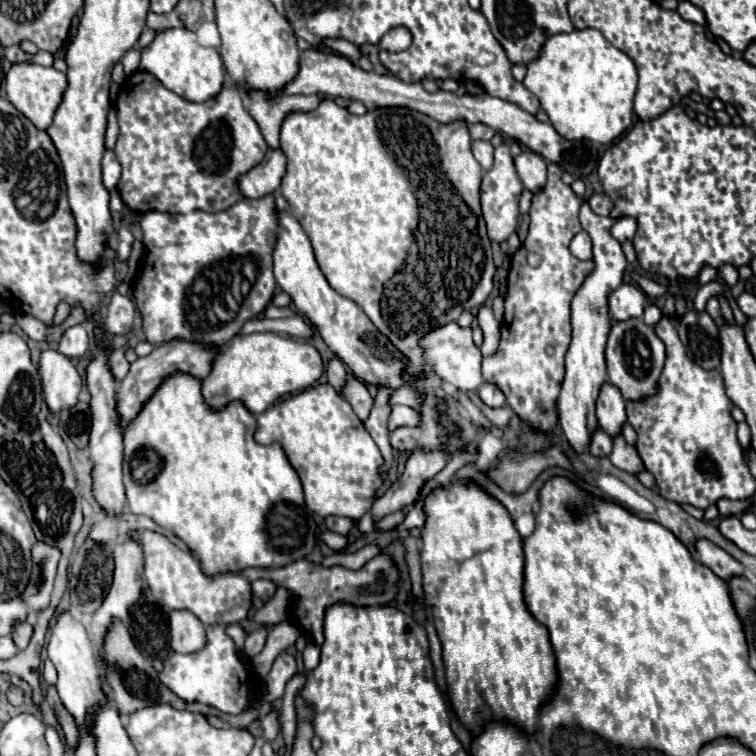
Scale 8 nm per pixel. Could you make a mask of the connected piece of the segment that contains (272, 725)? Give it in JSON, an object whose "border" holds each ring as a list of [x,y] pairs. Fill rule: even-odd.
{"border":[[[272,709],[266,717],[260,719],[262,721],[262,729],[264,729],[264,737],[266,741],[274,741],[276,735],[280,733],[280,721],[278,721],[278,711]]]}

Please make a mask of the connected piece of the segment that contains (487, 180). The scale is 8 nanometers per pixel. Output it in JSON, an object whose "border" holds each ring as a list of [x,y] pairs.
{"border":[[[500,145],[494,149],[494,167],[484,173],[482,177],[482,189],[480,189],[480,199],[482,199],[482,213],[484,213],[484,221],[488,225],[488,237],[496,243],[502,243],[508,239],[510,233],[516,231],[518,225],[518,199],[522,193],[522,183],[516,175],[514,163],[512,163],[512,155],[510,155],[510,147],[508,145]]]}

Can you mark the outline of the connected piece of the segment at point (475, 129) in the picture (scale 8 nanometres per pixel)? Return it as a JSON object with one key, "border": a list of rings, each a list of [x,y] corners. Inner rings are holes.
{"border":[[[482,123],[470,125],[470,127],[468,127],[468,131],[470,131],[470,137],[472,137],[472,141],[476,141],[476,139],[492,139],[492,135],[494,135],[494,131],[492,131],[490,127],[482,125]]]}

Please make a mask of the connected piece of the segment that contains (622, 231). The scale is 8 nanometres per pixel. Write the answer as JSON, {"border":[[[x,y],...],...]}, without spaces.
{"border":[[[630,217],[618,219],[618,221],[612,225],[610,233],[612,233],[612,237],[616,237],[616,241],[624,243],[624,241],[628,241],[628,239],[634,237],[634,233],[636,233],[636,221],[630,219]]]}

